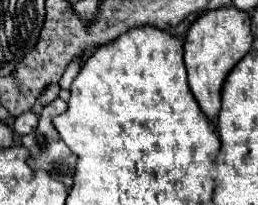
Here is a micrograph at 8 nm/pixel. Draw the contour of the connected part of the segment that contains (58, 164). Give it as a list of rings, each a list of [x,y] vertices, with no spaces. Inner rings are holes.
[[[61,98],[45,106],[39,116],[37,130],[23,136],[23,146],[31,150],[31,156],[35,158],[35,164],[39,168],[45,168],[49,176],[57,178],[67,188],[71,188],[77,156],[67,148],[67,144],[61,140],[61,136],[53,126],[53,118],[63,114],[65,110],[67,110],[67,102],[63,102]],[[37,142],[39,146],[35,148]]]

